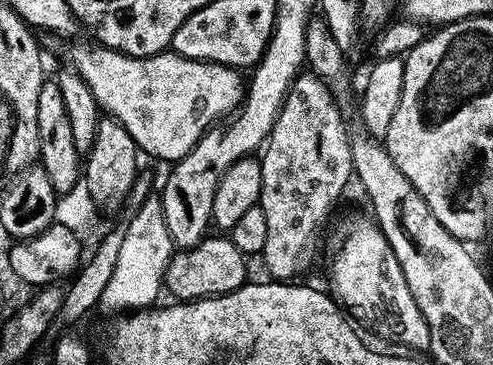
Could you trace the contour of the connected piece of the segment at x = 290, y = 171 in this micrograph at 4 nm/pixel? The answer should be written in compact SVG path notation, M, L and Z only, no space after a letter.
M313 73L300 74L287 93L286 101L274 121L265 148L260 156L261 193L258 206L262 209L267 224L267 236L261 260L270 275L277 281L296 278L307 268L313 257L315 233L328 217L335 201L344 191L348 181L354 176L352 149L347 121L344 121L334 96L321 77Z

